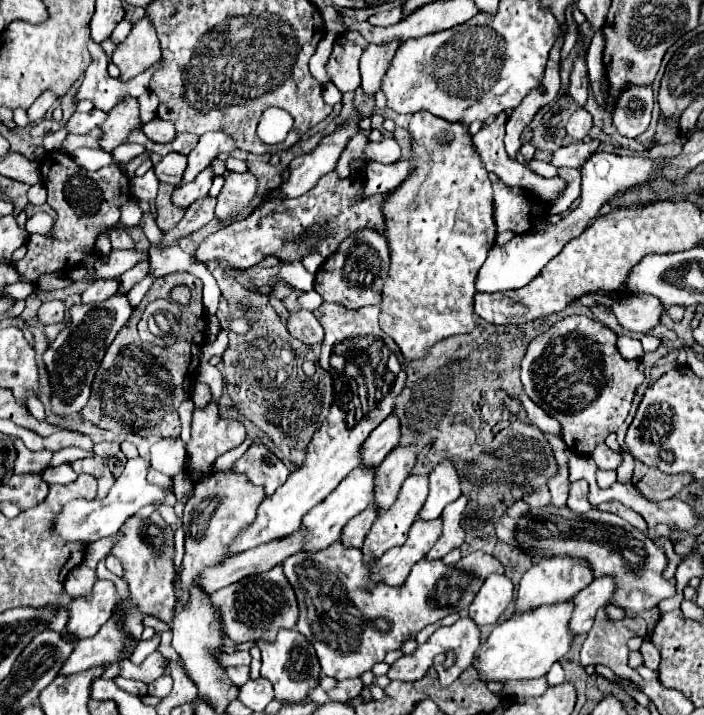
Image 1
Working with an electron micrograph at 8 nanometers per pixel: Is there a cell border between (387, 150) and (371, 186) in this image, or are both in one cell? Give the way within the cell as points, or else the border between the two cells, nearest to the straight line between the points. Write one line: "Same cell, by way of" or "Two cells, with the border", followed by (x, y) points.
Two cells, with the border (368, 163), (374, 162), (389, 165), (394, 164), (395, 162), (398, 162), (401, 159)

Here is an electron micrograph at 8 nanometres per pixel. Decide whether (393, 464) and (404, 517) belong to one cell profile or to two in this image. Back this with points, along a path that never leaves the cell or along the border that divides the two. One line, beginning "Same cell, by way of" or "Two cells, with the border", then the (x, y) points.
Two cells, with the border (381, 512), (387, 511), (395, 504), (399, 497), (400, 489), (403, 487), (403, 482), (412, 475)

